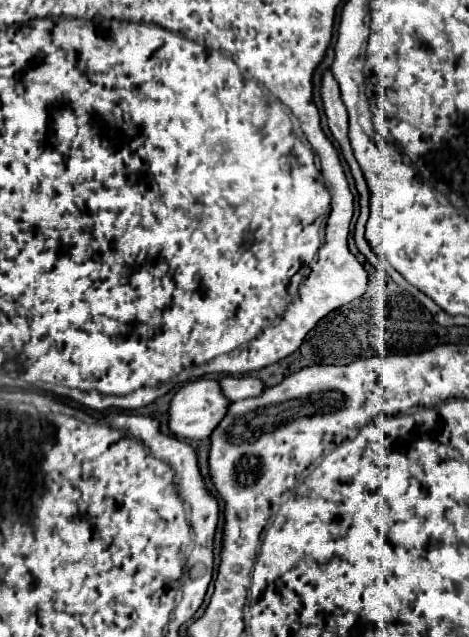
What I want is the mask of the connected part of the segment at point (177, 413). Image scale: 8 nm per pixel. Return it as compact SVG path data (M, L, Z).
M195 380L179 388L175 398L171 400L169 408L169 430L179 438L189 440L203 440L211 436L211 430L219 426L223 414L227 414L227 406L231 402L223 396L221 386L217 380Z

